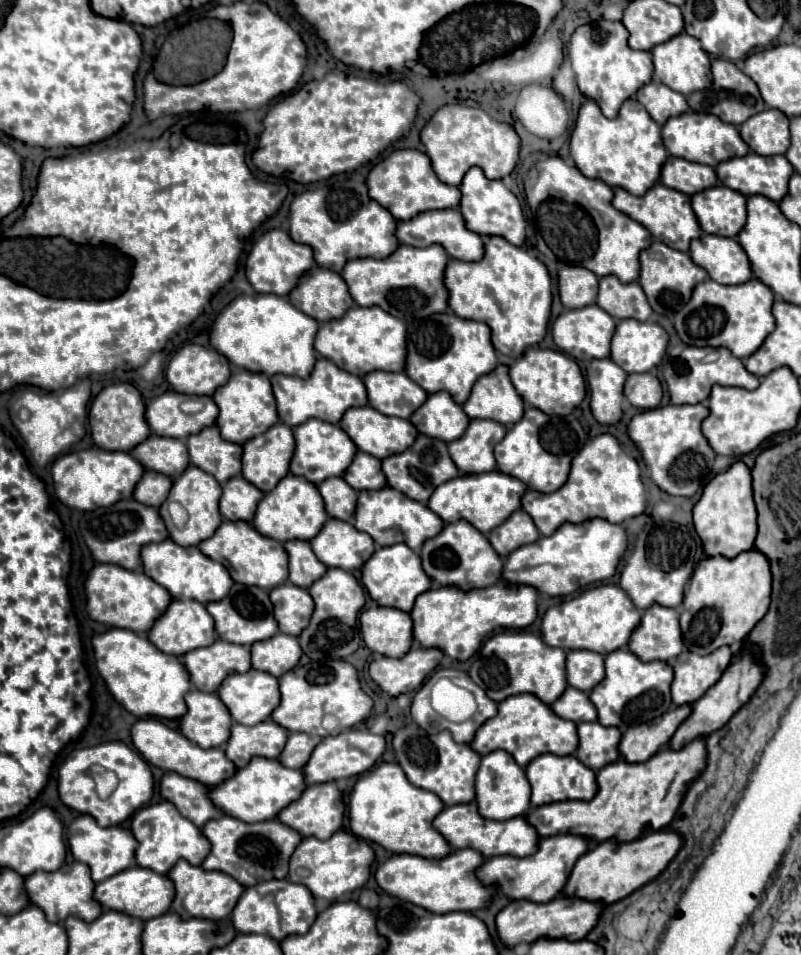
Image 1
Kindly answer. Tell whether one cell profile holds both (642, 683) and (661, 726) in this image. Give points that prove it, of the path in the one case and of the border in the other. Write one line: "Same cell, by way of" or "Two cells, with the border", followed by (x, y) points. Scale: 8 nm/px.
Two cells, with the border (622, 733), (630, 727), (646, 724), (648, 721), (656, 719), (656, 717), (661, 717), (664, 713), (671, 710), (672, 707)

